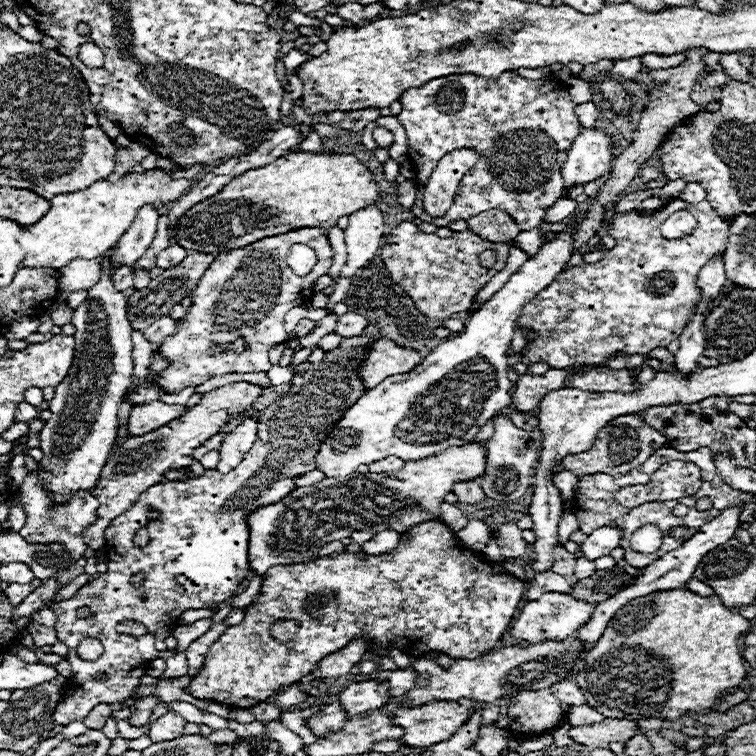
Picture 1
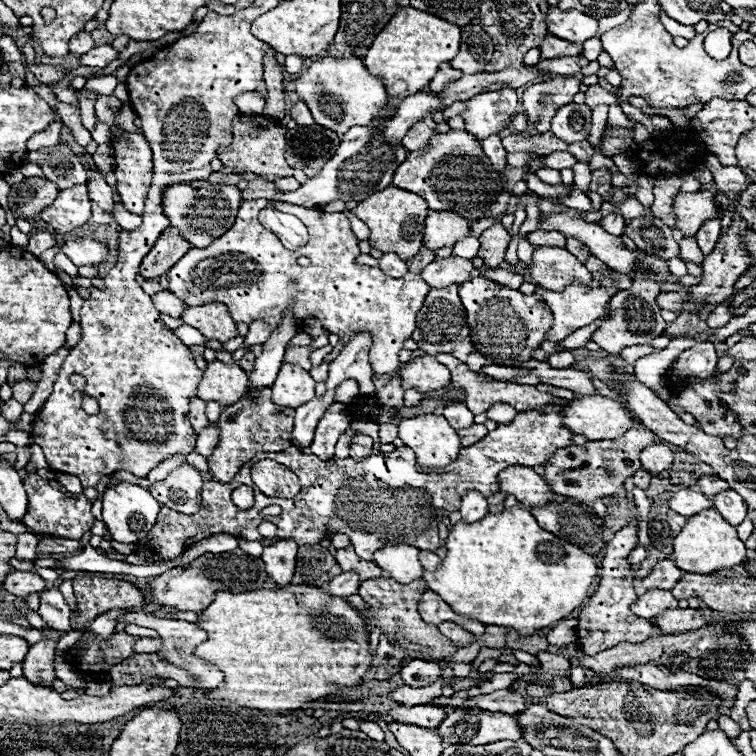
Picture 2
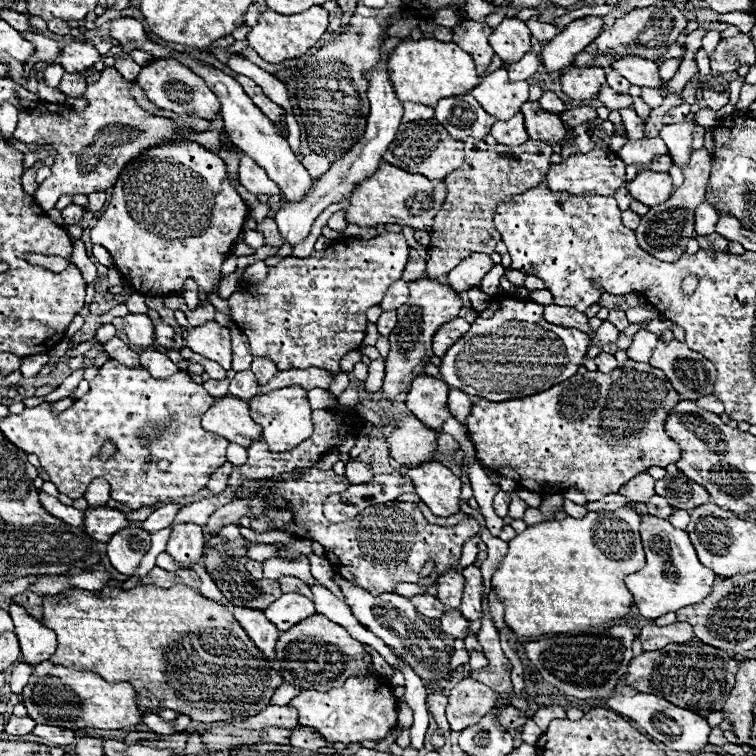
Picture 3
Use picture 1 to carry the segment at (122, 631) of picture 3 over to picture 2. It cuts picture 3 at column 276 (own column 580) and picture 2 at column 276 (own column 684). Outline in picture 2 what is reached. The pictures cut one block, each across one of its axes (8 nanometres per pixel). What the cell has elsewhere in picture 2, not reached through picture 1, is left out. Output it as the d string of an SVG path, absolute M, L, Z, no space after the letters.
M284 586L278 590L254 590L242 594L218 592L216 600L202 612L200 628L208 632L208 640L196 648L196 656L212 662L224 672L220 688L208 692L210 698L230 700L242 708L262 710L266 714L282 714L298 710L306 702L320 700L348 686L364 684L364 676L372 668L372 648L364 618L342 598L322 588Z

